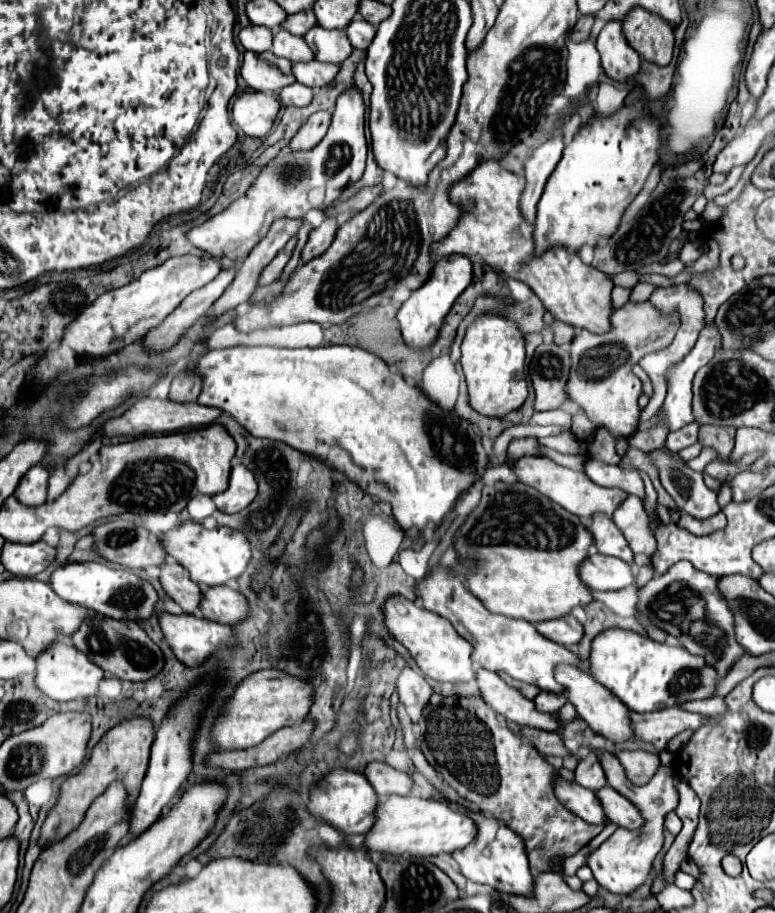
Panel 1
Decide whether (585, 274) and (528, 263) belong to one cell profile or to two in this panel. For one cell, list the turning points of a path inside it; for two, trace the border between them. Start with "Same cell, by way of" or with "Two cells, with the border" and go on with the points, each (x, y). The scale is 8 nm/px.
Same cell, by way of (568, 279), (561, 272)

